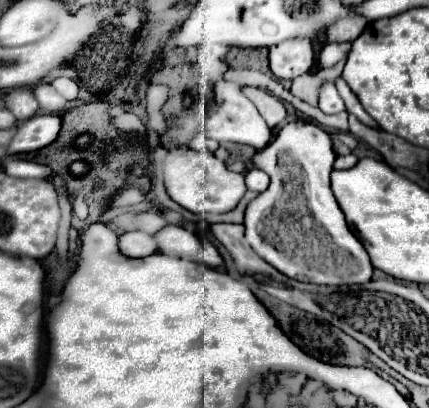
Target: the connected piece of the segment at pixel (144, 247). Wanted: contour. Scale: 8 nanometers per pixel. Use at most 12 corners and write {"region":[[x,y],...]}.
{"region":[[124,232],[118,248],[124,256],[144,258],[156,242],[144,232]]}

